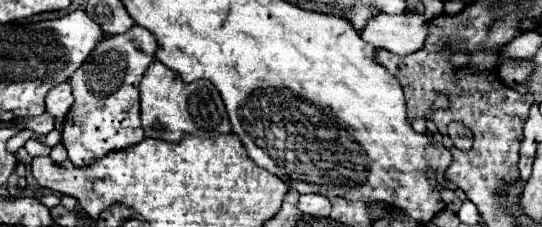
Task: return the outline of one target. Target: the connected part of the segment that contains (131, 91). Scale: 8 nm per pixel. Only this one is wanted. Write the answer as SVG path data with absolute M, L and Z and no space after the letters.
M135 25L121 35L105 35L95 51L71 75L75 103L63 119L61 143L69 153L69 161L83 169L111 151L121 151L143 141L139 121L139 83L147 67L153 63L157 41L151 31Z

